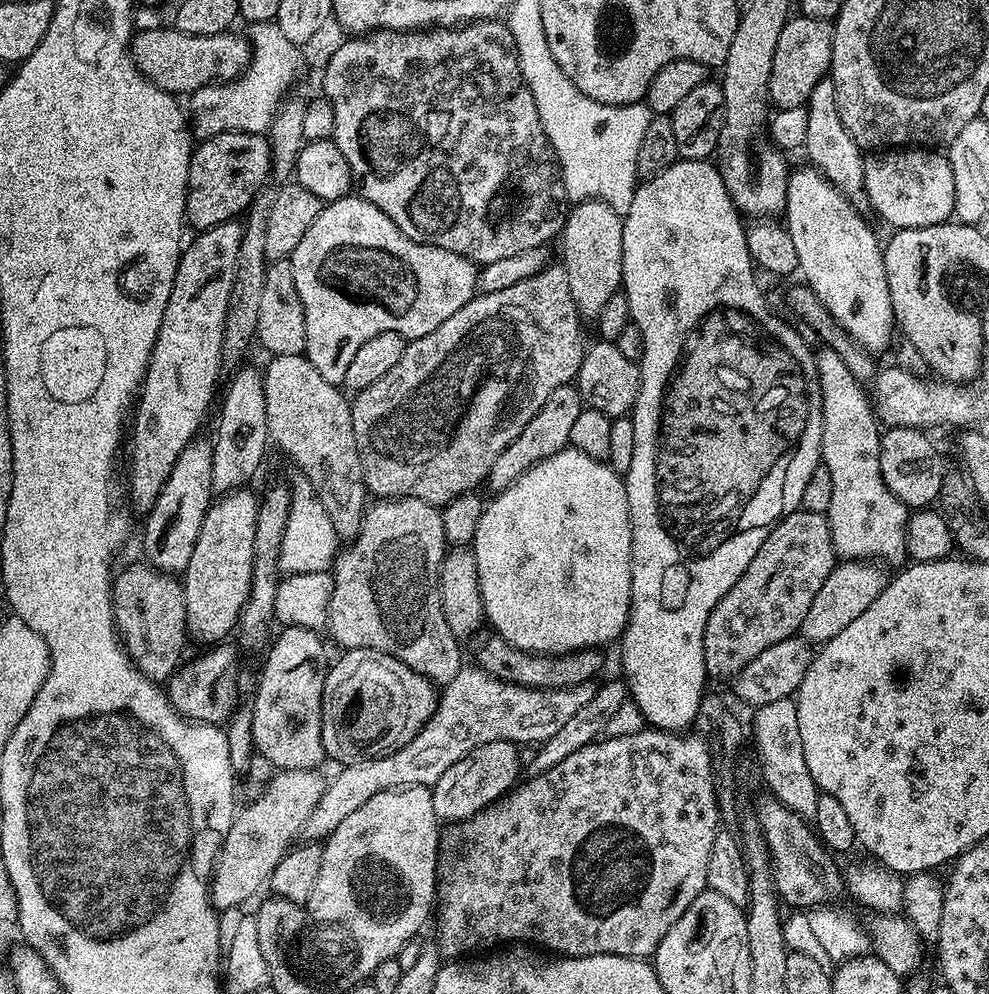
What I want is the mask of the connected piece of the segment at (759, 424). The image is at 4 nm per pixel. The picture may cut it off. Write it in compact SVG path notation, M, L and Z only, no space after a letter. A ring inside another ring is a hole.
M677 159L669 168L662 170L654 178L643 181L637 187L634 198L630 202L630 210L622 219L624 221L624 229L622 230L622 291L625 298L628 299L628 314L631 323L635 324L636 329L640 331L640 337L644 343L644 353L638 361L640 370L638 398L636 399L636 405L632 407L630 413L630 419L634 426L634 458L630 462L626 473L628 513L630 514L630 522L632 523L632 605L630 606L630 614L628 615L628 625L624 627L624 634L618 641L618 647L620 647L620 664L624 667L625 677L623 676L623 679L628 685L630 700L638 706L638 709L644 715L645 721L656 730L680 732L681 730L691 729L688 727L695 720L698 720L700 716L700 703L706 693L704 680L707 681L709 679L708 671L704 665L704 631L706 630L706 622L710 618L714 606L718 606L718 602L722 602L722 598L728 593L730 586L734 586L734 582L738 582L738 578L742 578L742 574L746 570L750 557L754 555L758 546L762 546L764 537L770 534L770 530L774 530L774 526L779 520L786 518L791 512L797 511L797 504L802 498L804 485L811 481L812 469L816 468L822 462L820 458L820 415L822 414L820 376L814 370L813 349L804 348L803 342L796 340L795 334L788 332L787 326L781 324L779 318L770 309L764 308L764 296L762 293L756 292L757 273L750 267L746 238L742 235L742 223L740 224L742 216L741 213L733 209L732 200L726 195L724 190L724 179L720 176L715 163Z

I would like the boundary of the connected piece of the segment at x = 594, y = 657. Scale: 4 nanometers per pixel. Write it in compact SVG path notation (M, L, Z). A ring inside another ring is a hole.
M492 634L478 648L475 663L489 676L527 688L570 688L589 683L604 664L600 648L584 648L576 652L552 655L518 650L501 636Z

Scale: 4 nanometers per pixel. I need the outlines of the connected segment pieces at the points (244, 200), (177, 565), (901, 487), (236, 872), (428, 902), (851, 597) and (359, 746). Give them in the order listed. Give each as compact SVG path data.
M227 132L209 140L199 141L192 153L188 193L184 203L184 218L187 227L196 228L197 233L202 233L208 228L213 228L215 224L237 219L241 214L247 213L253 200L261 195L260 187L263 186L267 176L270 176L270 149L263 135L255 132Z
M197 438L184 447L182 454L178 454L178 462L174 462L174 470L170 470L170 478L166 478L158 502L154 502L146 514L144 552L148 555L145 556L147 563L159 572L183 574L190 562L190 554L194 554L194 542L198 542L204 515L213 499L212 440Z
M890 428L880 438L880 469L886 486L909 509L927 509L937 503L946 464L940 452L918 428Z
M315 768L277 771L276 777L265 786L264 793L253 804L245 808L243 805L237 811L212 870L210 895L213 908L223 910L247 905L247 900L267 885L274 874L274 866L282 862L288 849L303 833L306 818L314 814L314 806L318 806L318 800L322 798L326 787L326 776L322 773Z
M419 784L409 788L391 788L374 794L370 802L347 818L342 818L338 830L330 834L322 844L322 866L314 890L310 890L307 911L314 918L320 916L368 916L368 928L360 936L364 944L364 972L384 956L396 958L403 944L421 935L424 923L429 923L438 900L438 876L436 880L436 859L440 856L441 825L434 814L431 787Z
M867 560L837 563L830 578L822 582L822 590L814 594L814 602L810 610L806 610L806 618L802 618L799 635L808 644L819 646L834 638L834 634L842 634L842 630L846 630L846 626L850 626L850 622L854 622L854 618L858 618L858 614L862 614L862 610L866 610L866 606L870 606L870 602L874 602L874 598L878 598L878 594L882 594L888 585L889 573L884 573L880 568L883 567L879 563Z
M350 648L339 653L341 656L331 661L328 673L324 676L324 689L322 690L322 706L320 707L320 717L322 718L322 746L324 747L325 757L329 761L340 760L341 765L355 764L361 760L377 760L383 756L394 754L398 750L402 750L402 746L406 746L406 742L410 742L418 734L418 730L422 730L422 726L434 714L436 709L436 701L438 699L437 685L433 684L422 674L418 674L414 670L410 670L410 666L406 666L398 658L394 658L385 652L379 652L373 648Z

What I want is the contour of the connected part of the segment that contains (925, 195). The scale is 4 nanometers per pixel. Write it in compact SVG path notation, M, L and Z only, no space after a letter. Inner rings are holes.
M888 150L864 162L864 190L868 195L871 211L877 212L893 229L929 228L943 224L953 215L954 180L947 155L936 150Z

